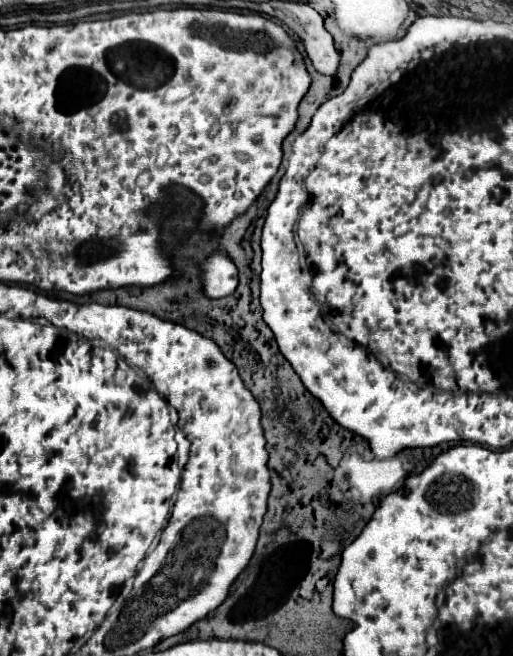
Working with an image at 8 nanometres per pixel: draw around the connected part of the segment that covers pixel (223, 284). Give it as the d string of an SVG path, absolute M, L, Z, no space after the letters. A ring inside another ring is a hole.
M215 253L203 265L203 291L211 299L227 297L237 289L237 269L223 253Z

